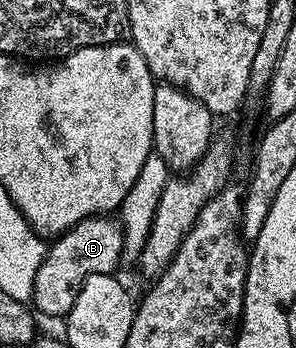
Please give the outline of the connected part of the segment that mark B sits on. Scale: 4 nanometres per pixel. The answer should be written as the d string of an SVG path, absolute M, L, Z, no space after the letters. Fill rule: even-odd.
M94 215L91 219L81 219L75 227L62 232L47 246L34 282L32 303L37 314L66 316L72 305L76 305L76 297L80 297L84 281L88 281L90 275L115 274L119 270L118 262L123 262L123 259L122 228L117 218Z

